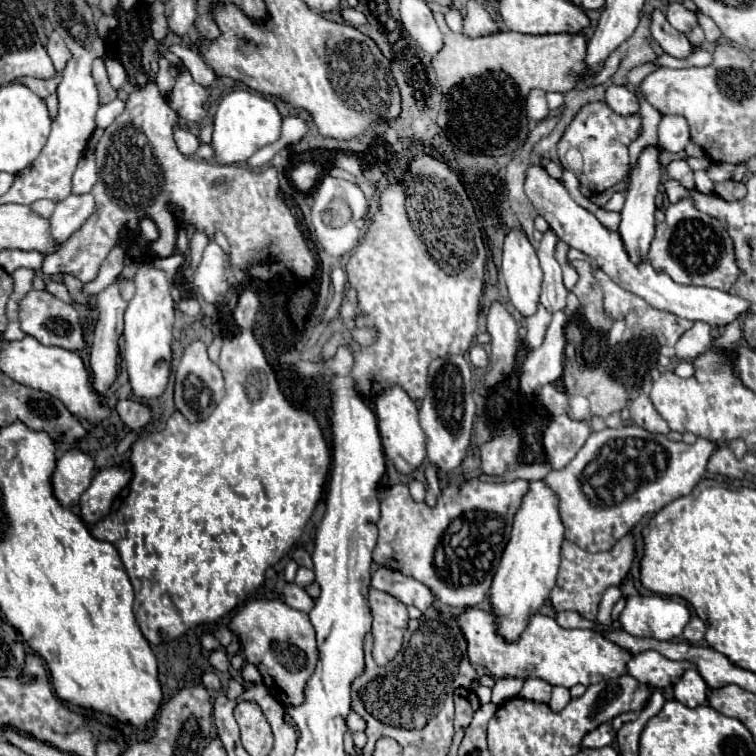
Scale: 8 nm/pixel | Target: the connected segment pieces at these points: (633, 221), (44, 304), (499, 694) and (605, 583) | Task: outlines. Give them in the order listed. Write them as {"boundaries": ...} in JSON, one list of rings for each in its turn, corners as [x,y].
{"boundaries":[[[[647,145],[643,147],[639,161],[633,165],[631,169],[631,183],[629,183],[629,191],[625,197],[625,205],[621,209],[621,225],[619,225],[619,235],[625,243],[625,251],[629,251],[629,257],[637,263],[641,259],[647,257],[649,251],[649,243],[653,239],[653,231],[655,231],[655,195],[659,193],[659,185],[661,185],[661,165],[659,165],[659,153],[661,149],[657,145]]],[[[29,291],[25,295],[25,299],[21,301],[19,319],[21,319],[21,329],[27,335],[35,337],[43,345],[63,347],[69,351],[81,351],[87,347],[85,337],[83,337],[83,329],[79,323],[79,313],[75,311],[75,307],[63,303],[61,299],[57,299],[55,295],[51,295],[47,291]]],[[[499,679],[497,685],[493,687],[493,703],[499,705],[505,697],[519,695],[521,685],[523,685],[523,681],[519,681],[519,679]]],[[[625,535],[615,543],[613,549],[601,551],[601,553],[589,553],[579,549],[575,543],[565,541],[561,549],[561,567],[557,575],[557,583],[551,589],[551,605],[555,611],[577,611],[585,619],[595,619],[599,601],[605,593],[607,587],[611,585],[621,585],[623,577],[627,575],[629,567],[633,561],[633,537]]]]}

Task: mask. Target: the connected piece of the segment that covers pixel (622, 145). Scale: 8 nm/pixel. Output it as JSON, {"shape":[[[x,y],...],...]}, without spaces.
{"shape":[[[589,103],[585,105],[567,131],[563,133],[559,141],[559,161],[563,169],[571,171],[577,175],[579,183],[593,191],[593,193],[603,193],[609,187],[617,185],[623,181],[623,177],[629,171],[629,141],[635,139],[641,131],[641,117],[631,115],[631,117],[621,117],[613,113],[607,103]]]}

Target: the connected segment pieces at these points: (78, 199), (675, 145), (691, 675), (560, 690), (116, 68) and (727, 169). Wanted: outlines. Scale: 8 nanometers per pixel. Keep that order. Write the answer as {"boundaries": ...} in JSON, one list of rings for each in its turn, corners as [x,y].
{"boundaries":[[[[91,193],[83,195],[69,195],[67,199],[59,201],[53,215],[51,215],[51,235],[61,245],[65,243],[75,231],[81,229],[85,219],[95,209],[95,199]]],[[[665,115],[659,123],[659,147],[663,151],[679,153],[689,143],[689,127],[685,117]]],[[[687,669],[675,683],[675,699],[685,703],[687,707],[701,705],[707,699],[705,679],[695,669]]],[[[553,687],[553,695],[551,695],[551,701],[549,701],[551,711],[555,711],[555,713],[563,711],[569,701],[571,701],[571,697],[569,697],[569,689],[567,687]]],[[[107,57],[107,59],[105,59],[105,67],[107,67],[107,73],[109,73],[111,85],[113,85],[115,89],[119,89],[119,87],[125,83],[125,79],[127,79],[127,73],[125,73],[123,65],[121,65],[119,61]]],[[[711,163],[711,167],[707,169],[707,175],[713,183],[719,183],[719,181],[725,181],[731,177],[733,173],[733,165],[727,165],[727,163]]]]}

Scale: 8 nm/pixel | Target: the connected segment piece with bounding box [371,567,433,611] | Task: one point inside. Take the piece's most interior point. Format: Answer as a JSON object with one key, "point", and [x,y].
{"point":[409,591]}

